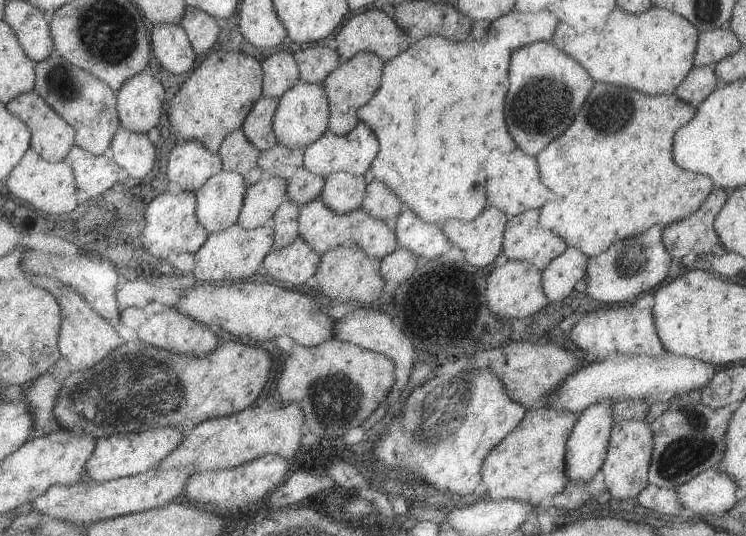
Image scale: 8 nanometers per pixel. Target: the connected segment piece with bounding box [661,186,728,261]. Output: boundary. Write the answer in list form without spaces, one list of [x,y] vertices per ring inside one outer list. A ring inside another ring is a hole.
[[[713,186],[705,202],[691,216],[662,228],[661,242],[665,246],[665,252],[673,260],[678,261],[689,252],[693,252],[697,257],[701,256],[701,254],[703,256],[707,256],[708,254],[720,255],[726,252],[724,246],[719,242],[717,234],[715,234],[714,220],[727,200],[727,193],[724,188]]]

